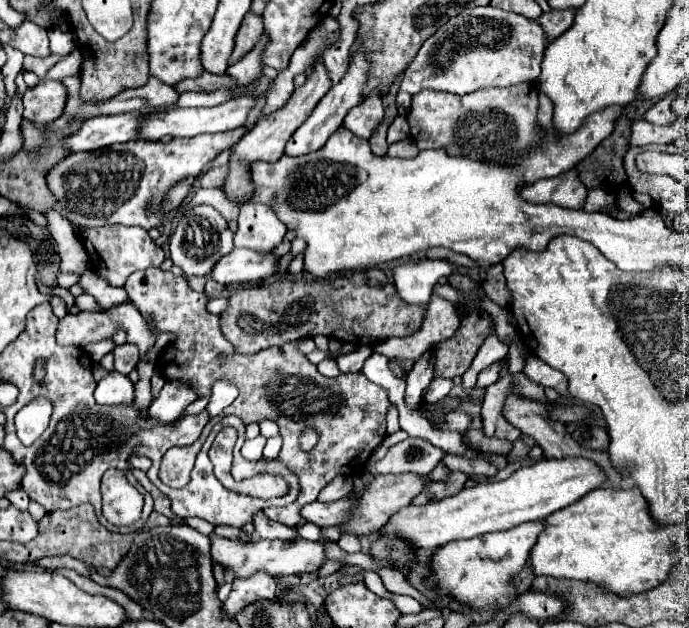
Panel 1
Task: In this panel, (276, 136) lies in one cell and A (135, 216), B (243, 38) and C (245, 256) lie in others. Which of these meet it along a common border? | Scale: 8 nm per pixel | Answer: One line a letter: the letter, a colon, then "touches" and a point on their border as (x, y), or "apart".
A: touches (239, 140)
B: apart
C: apart

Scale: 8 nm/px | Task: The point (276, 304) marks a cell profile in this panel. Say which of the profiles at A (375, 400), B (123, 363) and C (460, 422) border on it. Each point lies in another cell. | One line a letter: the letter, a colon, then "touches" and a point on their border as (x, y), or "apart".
A: touches (248, 353)
B: apart
C: apart

